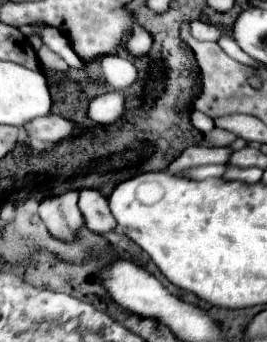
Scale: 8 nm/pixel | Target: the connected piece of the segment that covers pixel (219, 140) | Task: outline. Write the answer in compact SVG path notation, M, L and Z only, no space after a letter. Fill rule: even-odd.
M212 129L206 137L208 137L214 145L218 145L218 147L228 145L228 143L232 143L232 141L236 139L232 133L228 133L228 131L220 131L220 129Z

